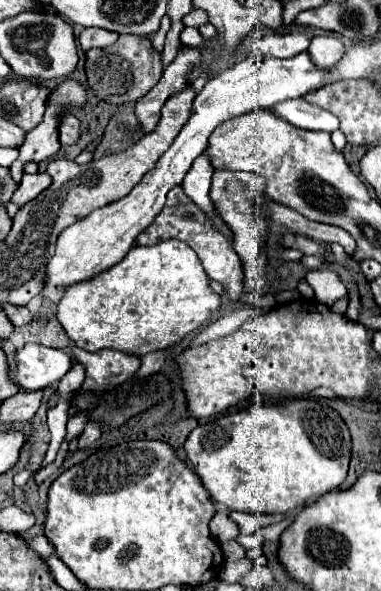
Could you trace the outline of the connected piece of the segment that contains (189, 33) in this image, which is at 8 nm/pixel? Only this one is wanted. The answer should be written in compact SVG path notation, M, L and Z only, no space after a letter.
M185 29L181 33L181 41L185 45L197 45L197 47L205 47L205 43L207 43L207 39L203 39L203 35L199 35L197 29Z

